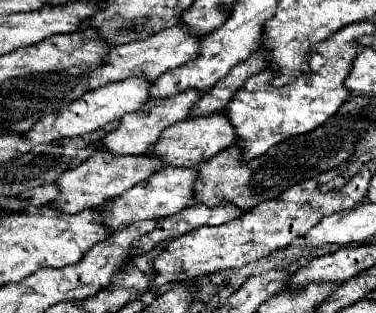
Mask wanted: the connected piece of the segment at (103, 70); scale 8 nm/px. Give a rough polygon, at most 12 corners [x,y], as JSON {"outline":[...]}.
{"outline":[[187,26],[109,50],[89,90],[131,76],[155,80],[199,52]]}

